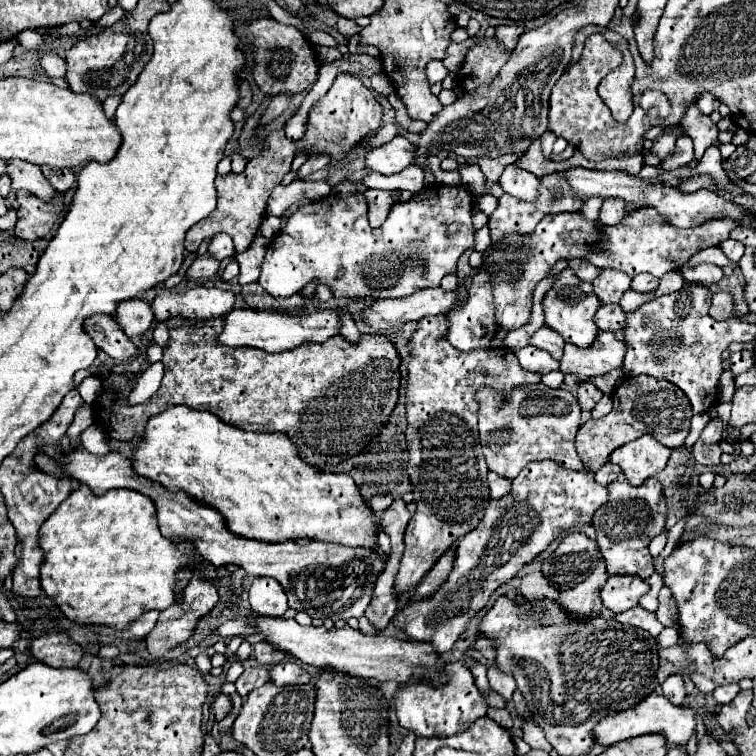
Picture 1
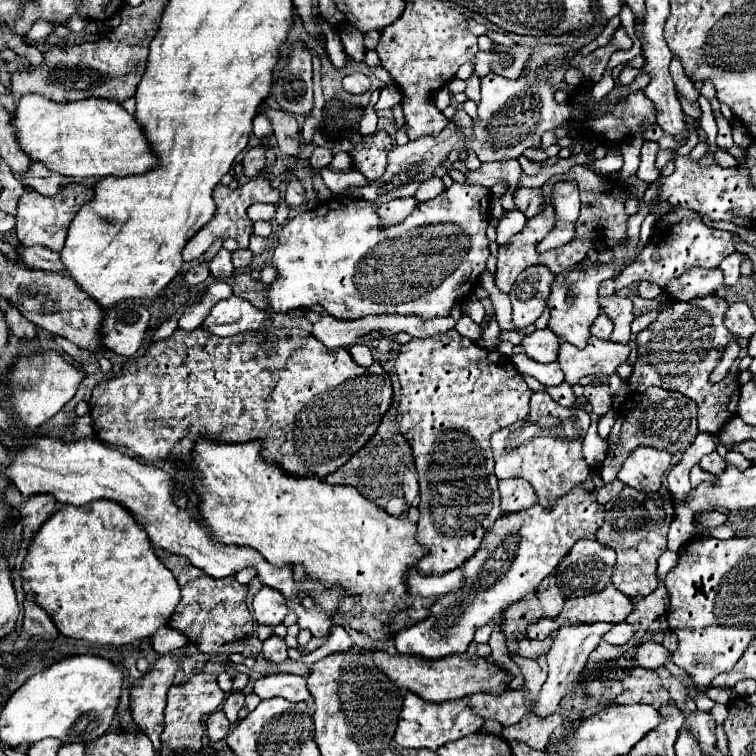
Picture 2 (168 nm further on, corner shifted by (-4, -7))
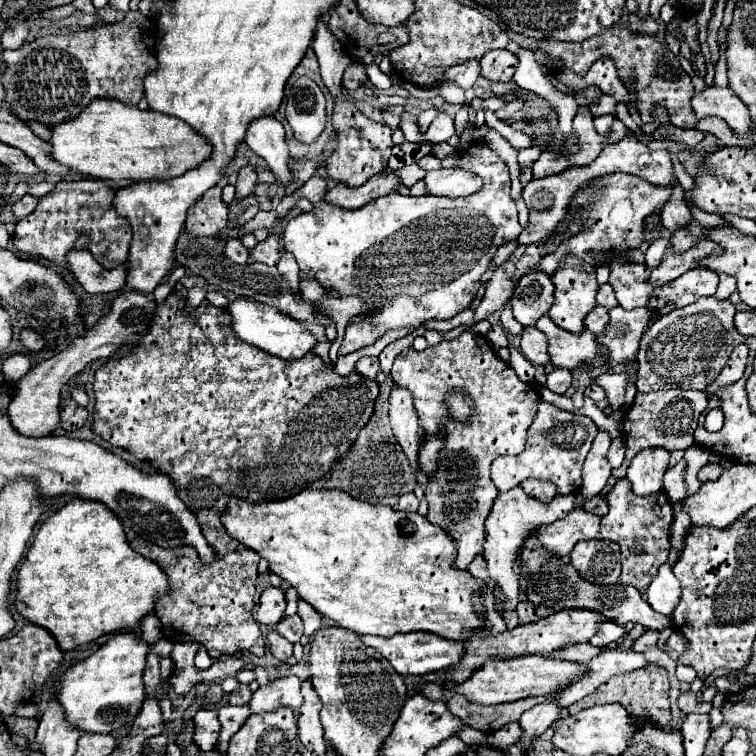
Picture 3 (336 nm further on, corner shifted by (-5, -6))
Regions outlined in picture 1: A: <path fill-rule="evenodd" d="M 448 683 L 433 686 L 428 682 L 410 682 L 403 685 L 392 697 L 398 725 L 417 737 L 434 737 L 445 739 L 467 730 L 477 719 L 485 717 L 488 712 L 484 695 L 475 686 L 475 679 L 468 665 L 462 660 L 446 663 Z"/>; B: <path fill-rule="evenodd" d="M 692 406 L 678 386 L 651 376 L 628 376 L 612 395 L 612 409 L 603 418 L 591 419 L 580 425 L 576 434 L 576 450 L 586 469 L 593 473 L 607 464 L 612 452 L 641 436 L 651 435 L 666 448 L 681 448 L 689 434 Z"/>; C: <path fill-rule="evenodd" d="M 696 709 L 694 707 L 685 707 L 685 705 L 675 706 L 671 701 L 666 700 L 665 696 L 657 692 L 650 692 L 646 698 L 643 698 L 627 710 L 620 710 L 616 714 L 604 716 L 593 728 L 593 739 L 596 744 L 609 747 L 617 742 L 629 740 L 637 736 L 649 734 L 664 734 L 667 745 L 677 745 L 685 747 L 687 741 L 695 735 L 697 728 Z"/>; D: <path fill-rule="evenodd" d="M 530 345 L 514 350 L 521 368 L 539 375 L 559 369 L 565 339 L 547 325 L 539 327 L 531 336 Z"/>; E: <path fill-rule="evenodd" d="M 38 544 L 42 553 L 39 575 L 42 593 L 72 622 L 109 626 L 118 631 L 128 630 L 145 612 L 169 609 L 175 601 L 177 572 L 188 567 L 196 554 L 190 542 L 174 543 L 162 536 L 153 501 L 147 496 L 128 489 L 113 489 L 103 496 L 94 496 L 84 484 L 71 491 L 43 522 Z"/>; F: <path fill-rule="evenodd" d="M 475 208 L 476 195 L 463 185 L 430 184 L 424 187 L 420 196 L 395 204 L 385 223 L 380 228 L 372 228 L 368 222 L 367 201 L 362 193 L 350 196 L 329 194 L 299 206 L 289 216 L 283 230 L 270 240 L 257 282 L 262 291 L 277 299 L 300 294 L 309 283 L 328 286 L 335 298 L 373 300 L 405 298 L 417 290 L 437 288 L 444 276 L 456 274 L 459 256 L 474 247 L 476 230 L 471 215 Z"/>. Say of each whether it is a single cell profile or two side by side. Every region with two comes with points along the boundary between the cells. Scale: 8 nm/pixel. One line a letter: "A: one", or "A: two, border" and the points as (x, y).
A: one
B: one
C: one
D: two, border (530, 345), (544, 349), (558, 361)
E: one
F: one

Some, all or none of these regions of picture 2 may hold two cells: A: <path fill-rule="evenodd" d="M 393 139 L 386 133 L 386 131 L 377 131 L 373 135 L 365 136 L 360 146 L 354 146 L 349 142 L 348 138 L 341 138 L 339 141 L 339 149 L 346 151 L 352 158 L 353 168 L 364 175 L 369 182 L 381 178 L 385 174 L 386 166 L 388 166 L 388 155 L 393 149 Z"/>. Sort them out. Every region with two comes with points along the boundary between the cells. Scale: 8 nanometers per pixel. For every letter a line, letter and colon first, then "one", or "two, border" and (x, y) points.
A: one

